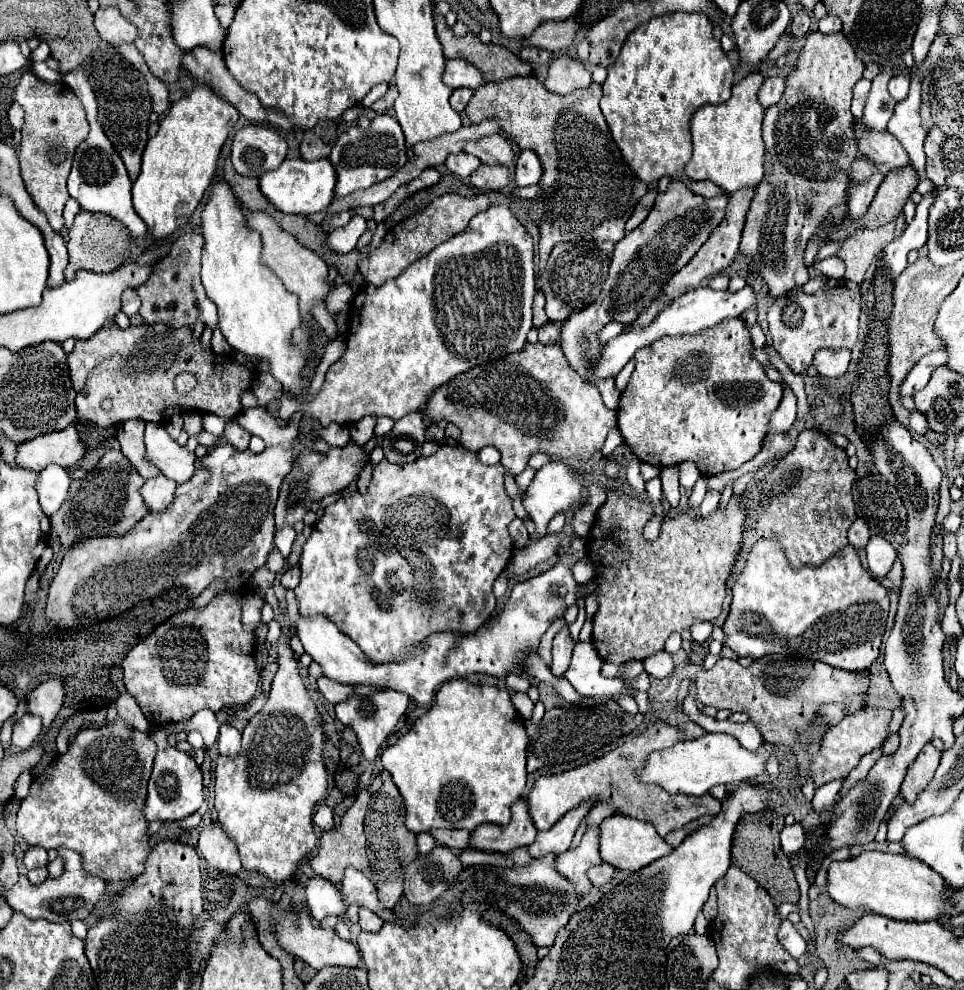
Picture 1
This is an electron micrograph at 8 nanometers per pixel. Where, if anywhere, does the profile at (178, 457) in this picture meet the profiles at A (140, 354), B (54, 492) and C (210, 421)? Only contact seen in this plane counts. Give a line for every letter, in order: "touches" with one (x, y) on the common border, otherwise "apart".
A: touches (155, 422)
B: apart
C: apart

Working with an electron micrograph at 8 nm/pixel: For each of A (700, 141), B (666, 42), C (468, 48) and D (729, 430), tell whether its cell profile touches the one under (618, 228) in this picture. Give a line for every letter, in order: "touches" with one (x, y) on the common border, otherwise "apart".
A: apart
B: touches (614, 140)
C: touches (509, 77)
D: apart

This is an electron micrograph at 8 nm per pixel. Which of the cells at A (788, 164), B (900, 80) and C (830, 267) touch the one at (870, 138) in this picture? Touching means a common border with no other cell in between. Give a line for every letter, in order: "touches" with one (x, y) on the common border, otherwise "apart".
A: touches (855, 138)
B: apart
C: apart

